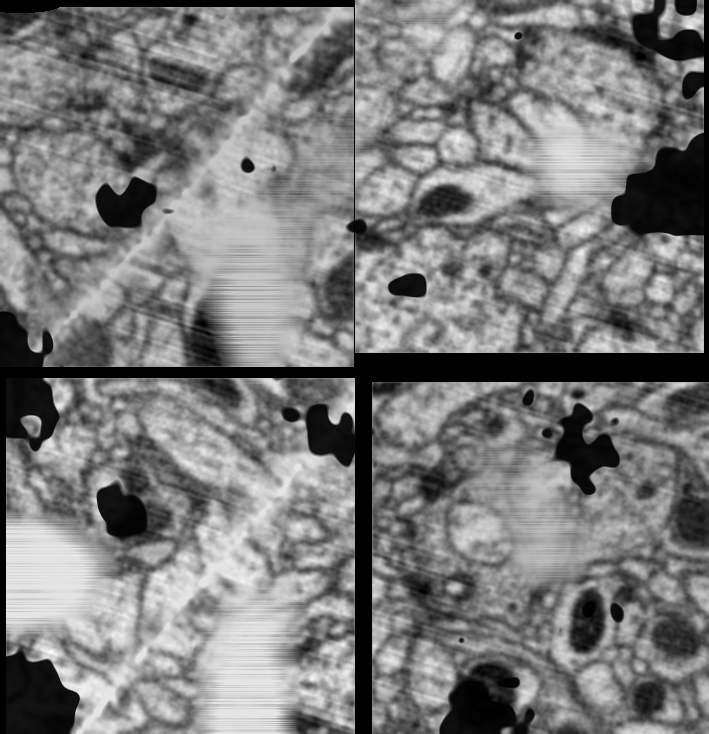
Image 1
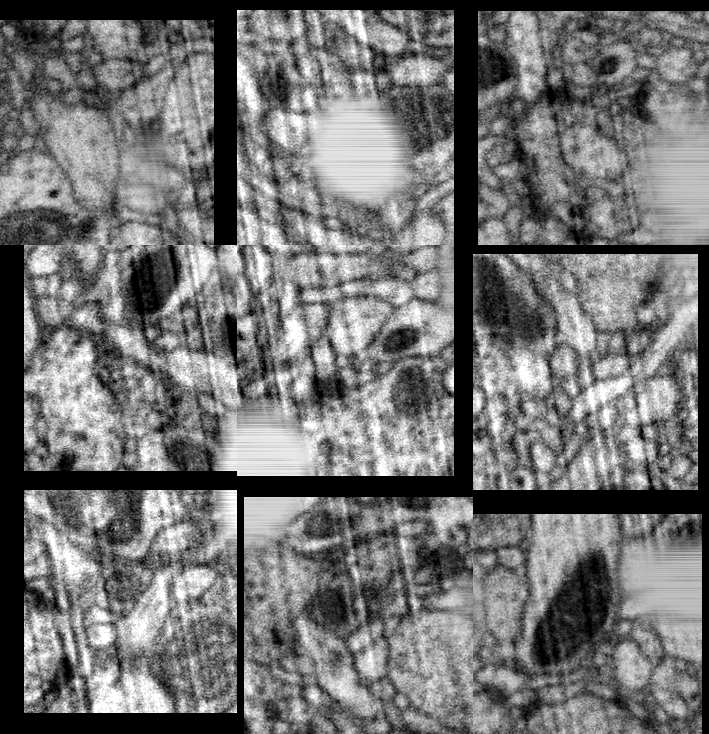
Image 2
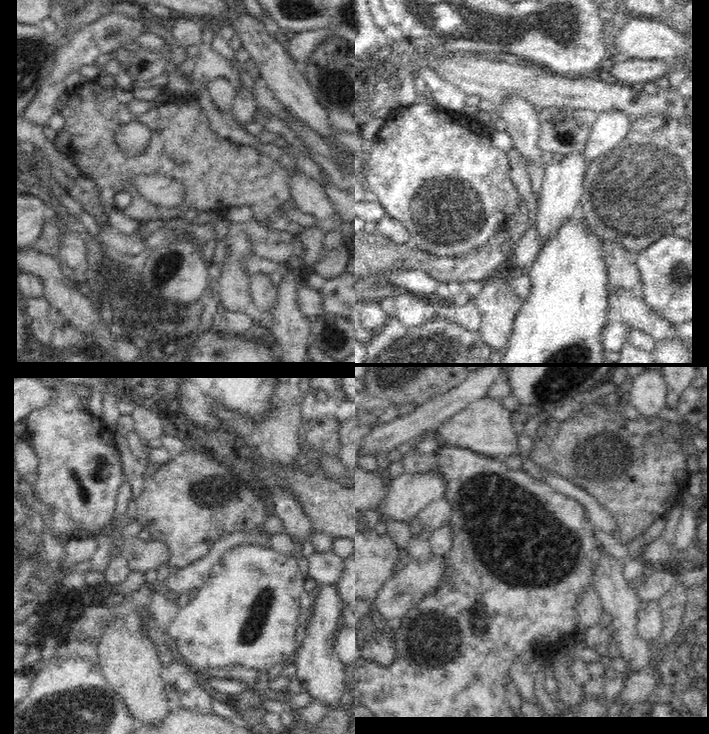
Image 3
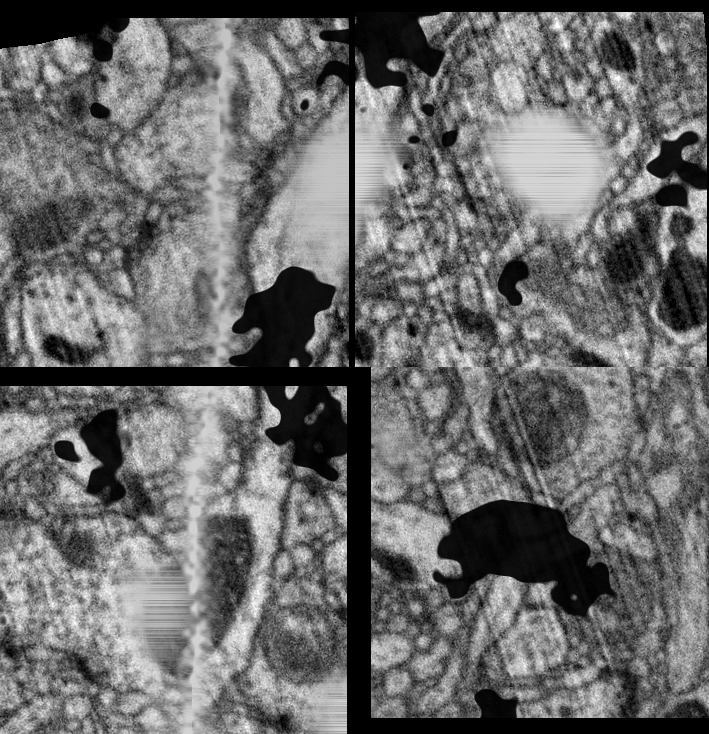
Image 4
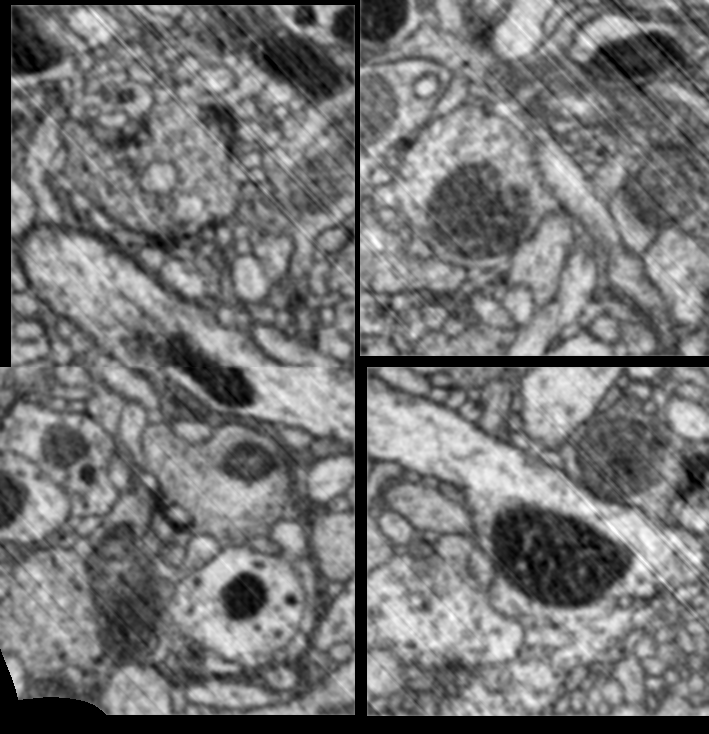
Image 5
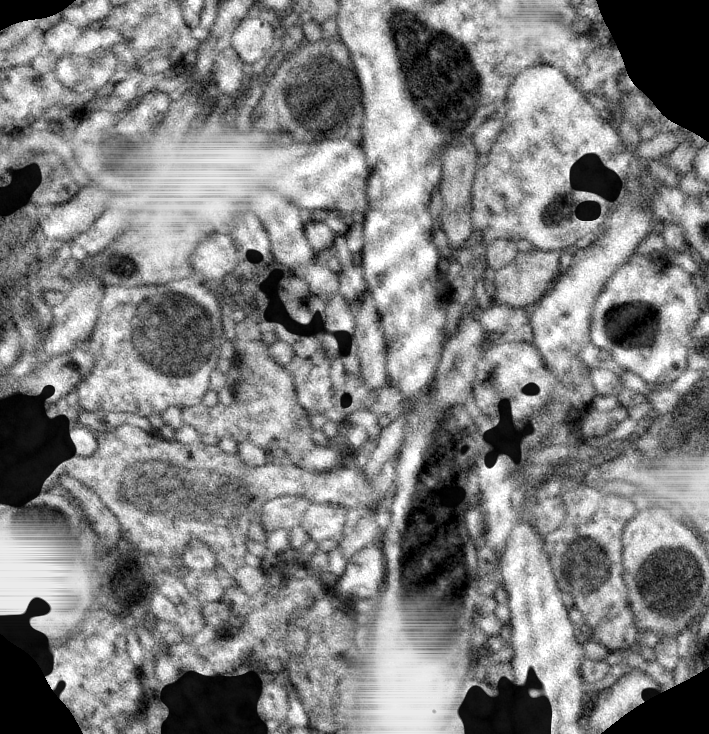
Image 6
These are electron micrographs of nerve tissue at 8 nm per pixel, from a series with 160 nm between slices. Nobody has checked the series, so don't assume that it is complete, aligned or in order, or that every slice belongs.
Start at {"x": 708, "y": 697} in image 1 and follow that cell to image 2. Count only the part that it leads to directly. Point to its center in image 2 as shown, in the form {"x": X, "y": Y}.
{"x": 316, "y": 37}

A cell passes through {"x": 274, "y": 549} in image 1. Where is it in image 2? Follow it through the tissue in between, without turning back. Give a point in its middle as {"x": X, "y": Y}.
{"x": 259, "y": 267}

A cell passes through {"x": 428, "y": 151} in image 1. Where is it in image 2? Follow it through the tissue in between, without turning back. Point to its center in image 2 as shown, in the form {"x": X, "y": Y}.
{"x": 399, "y": 293}

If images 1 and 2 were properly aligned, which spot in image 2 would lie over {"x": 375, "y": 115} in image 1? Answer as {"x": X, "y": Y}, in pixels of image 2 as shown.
{"x": 355, "y": 245}

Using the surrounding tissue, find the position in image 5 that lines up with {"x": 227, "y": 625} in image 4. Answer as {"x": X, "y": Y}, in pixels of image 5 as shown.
{"x": 584, "y": 522}

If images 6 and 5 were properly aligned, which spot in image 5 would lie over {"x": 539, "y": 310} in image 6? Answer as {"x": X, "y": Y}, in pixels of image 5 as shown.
{"x": 310, "y": 536}

